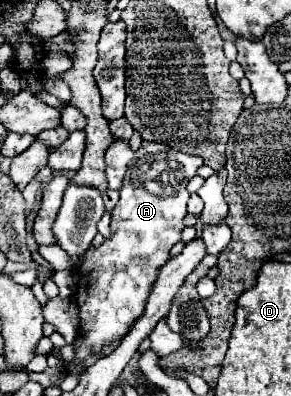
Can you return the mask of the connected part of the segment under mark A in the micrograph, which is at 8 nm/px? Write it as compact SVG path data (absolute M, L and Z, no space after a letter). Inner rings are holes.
M143 141L135 159L127 167L121 199L113 209L111 239L101 247L91 247L81 267L77 267L77 293L81 331L75 339L75 359L67 363L69 373L81 373L77 363L101 351L103 345L123 337L129 325L143 313L145 297L153 289L157 269L169 261L169 251L181 241L183 217L187 215L189 191L185 189L195 171L203 165L201 157L165 149L161 143ZM167 155L167 159L163 159ZM75 365L75 367L73 367Z

